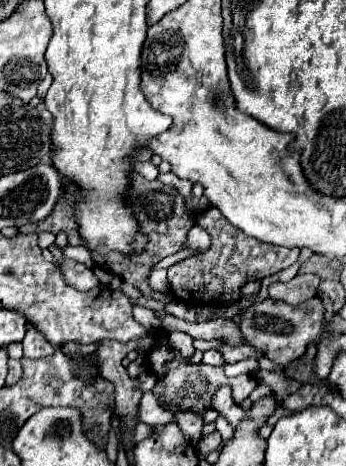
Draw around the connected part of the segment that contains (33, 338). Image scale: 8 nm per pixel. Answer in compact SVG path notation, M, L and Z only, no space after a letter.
M30 326L30 330L22 340L22 346L26 358L44 358L54 354L54 346L40 334L40 330L36 330L36 326Z

